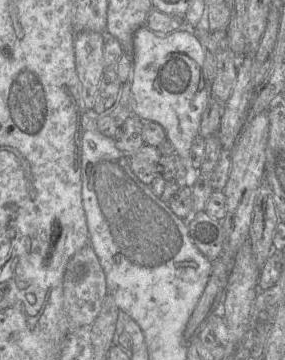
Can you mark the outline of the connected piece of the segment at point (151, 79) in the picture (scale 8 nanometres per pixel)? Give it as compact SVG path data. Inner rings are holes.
M143 25L134 33L130 81L134 97L133 115L159 123L175 147L176 154L185 161L195 138L199 136L202 113L212 94L212 82L204 74L204 60L202 44L187 31L178 29L159 37Z

